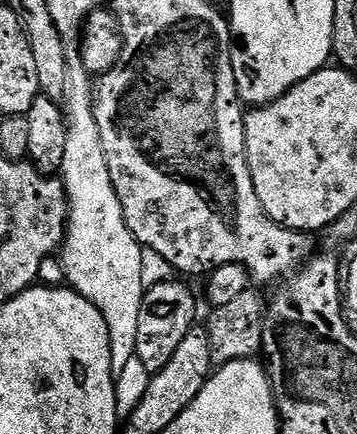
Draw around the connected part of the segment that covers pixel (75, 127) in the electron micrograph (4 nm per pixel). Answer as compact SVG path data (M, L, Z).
M72 73L69 78L69 101L65 113L69 123L65 140L65 160L61 177L63 187L67 189L67 237L61 247L61 261L64 268L66 285L76 290L85 300L89 300L105 316L105 324L109 328L109 360L111 374L119 378L121 372L132 369L137 352L137 319L141 316L141 304L145 287L141 284L141 256L144 249L139 241L129 232L129 224L125 224L125 216L121 208L121 200L117 200L117 192L113 188L113 180L109 176L109 164L105 160L105 152L101 144L101 132L95 119L93 105L93 86L86 73Z

